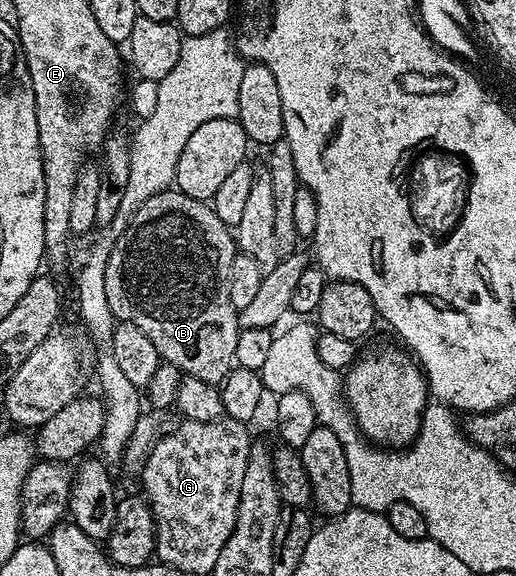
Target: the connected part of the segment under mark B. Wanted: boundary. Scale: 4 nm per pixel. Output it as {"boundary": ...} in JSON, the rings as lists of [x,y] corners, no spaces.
{"boundary":[[[176,188],[165,190],[161,194],[151,196],[143,203],[129,218],[127,228],[123,236],[119,236],[118,243],[112,249],[111,258],[107,261],[106,270],[106,292],[107,303],[117,322],[130,322],[142,332],[158,350],[158,356],[166,363],[174,365],[181,371],[182,375],[190,378],[198,378],[210,384],[220,384],[229,375],[231,367],[234,365],[235,344],[239,333],[239,310],[233,306],[229,295],[229,276],[231,274],[232,260],[238,255],[237,244],[230,227],[226,226],[223,220],[213,210],[208,201],[192,199]]]}

